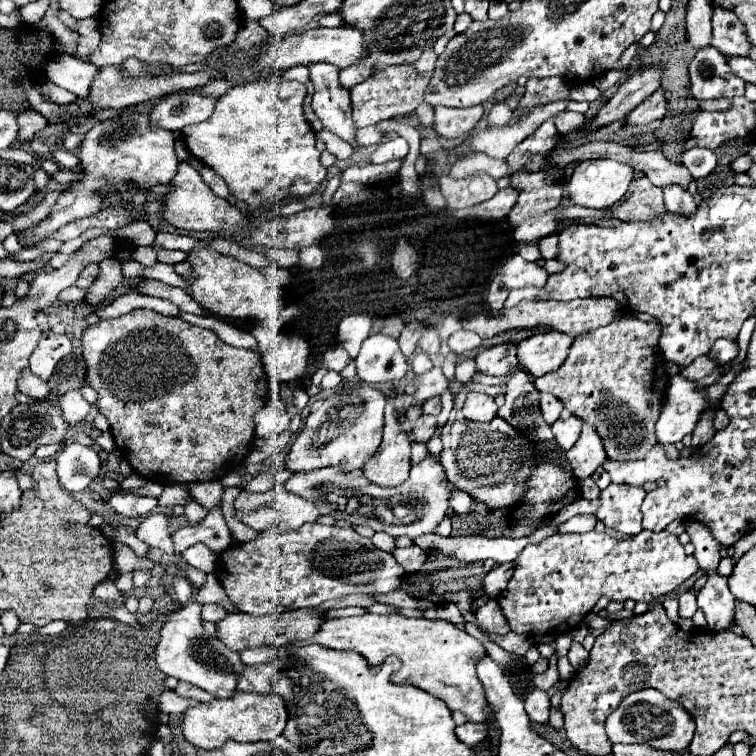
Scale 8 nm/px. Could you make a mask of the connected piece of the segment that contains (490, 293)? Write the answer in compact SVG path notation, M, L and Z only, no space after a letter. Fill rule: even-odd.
M511 255L497 271L497 275L493 277L493 281L489 283L487 289L487 303L493 311L503 309L503 303L509 295L511 289L515 287L543 287L547 283L547 271L537 265L537 263L529 263L525 261L521 255Z

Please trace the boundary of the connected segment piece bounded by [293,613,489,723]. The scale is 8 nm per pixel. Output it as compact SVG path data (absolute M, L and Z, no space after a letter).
M399 613L391 615L371 615L347 619L327 619L321 623L319 631L305 641L295 641L295 647L303 645L323 645L335 651L357 651L371 667L379 667L387 657L397 657L401 669L395 671L399 683L419 687L447 703L451 711L461 711L467 721L489 723L485 715L485 691L475 675L475 655L485 651L483 645L465 633L461 627L449 621L427 621L427 619L409 619Z

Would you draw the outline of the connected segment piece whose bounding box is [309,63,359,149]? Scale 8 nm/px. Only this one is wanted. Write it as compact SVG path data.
M311 63L309 77L315 87L313 91L313 111L321 119L323 129L335 133L343 141L351 143L357 149L355 133L357 127L351 119L351 101L349 91L339 83L339 67L327 63Z

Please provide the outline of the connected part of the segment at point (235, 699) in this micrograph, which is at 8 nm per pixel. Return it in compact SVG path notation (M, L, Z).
M237 691L231 699L213 699L209 703L201 703L185 711L183 719L183 735L197 749L217 749L227 739L239 743L255 743L255 741L271 741L279 737L287 723L287 709L279 695L255 695Z

